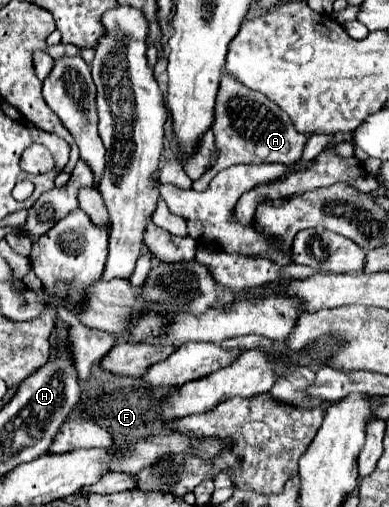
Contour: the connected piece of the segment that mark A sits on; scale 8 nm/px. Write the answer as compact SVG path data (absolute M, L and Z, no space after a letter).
M222 77L220 91L216 99L216 123L212 127L218 147L218 161L216 165L204 173L198 181L194 181L194 189L202 191L210 181L214 179L214 173L228 169L230 165L240 163L282 163L282 165L296 165L302 159L302 149L310 135L302 135L294 129L294 123L290 117L272 103L266 95L246 89L242 83L238 83L232 77Z

